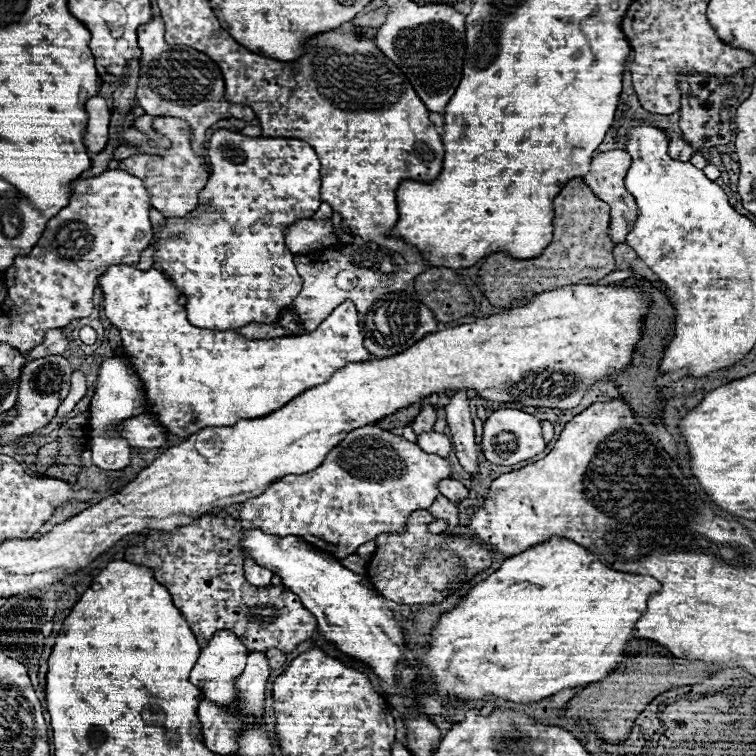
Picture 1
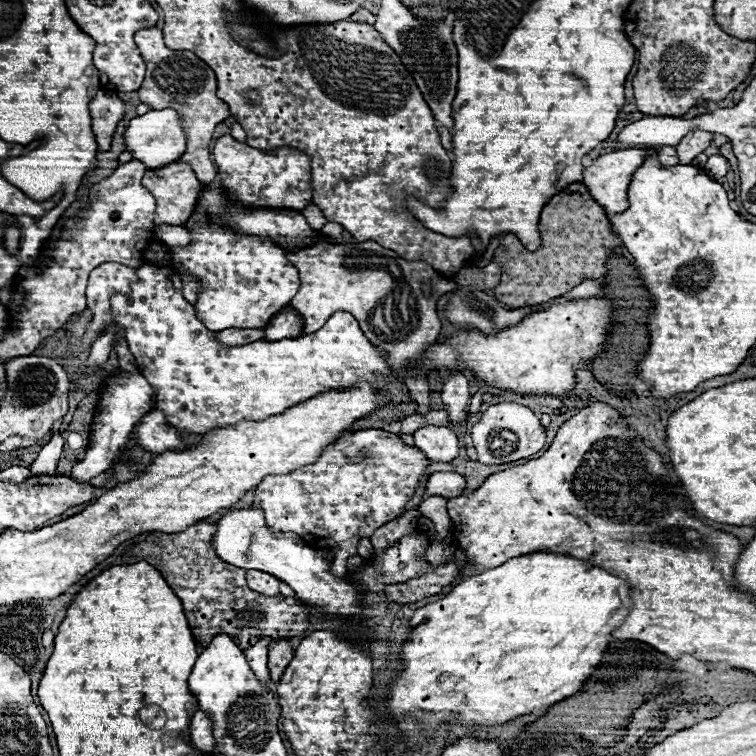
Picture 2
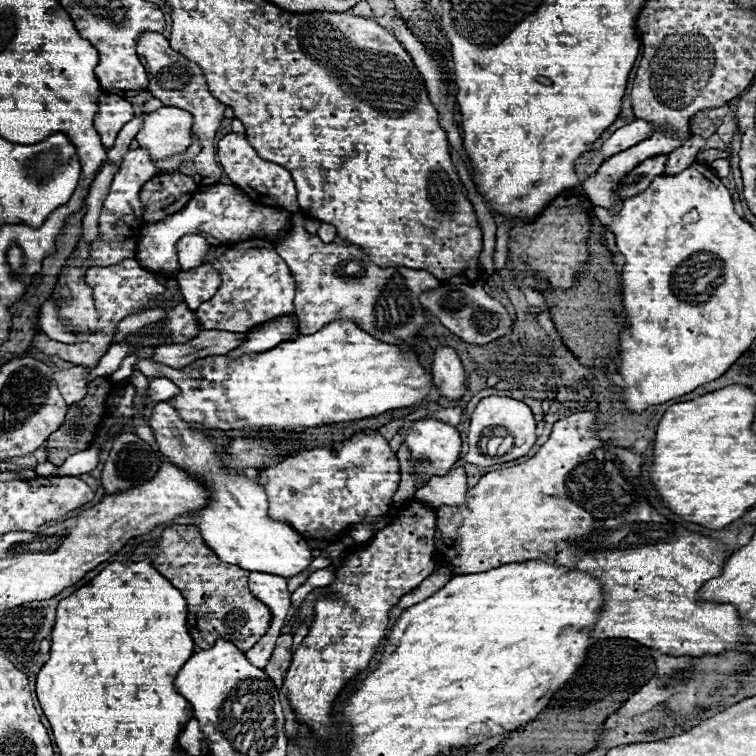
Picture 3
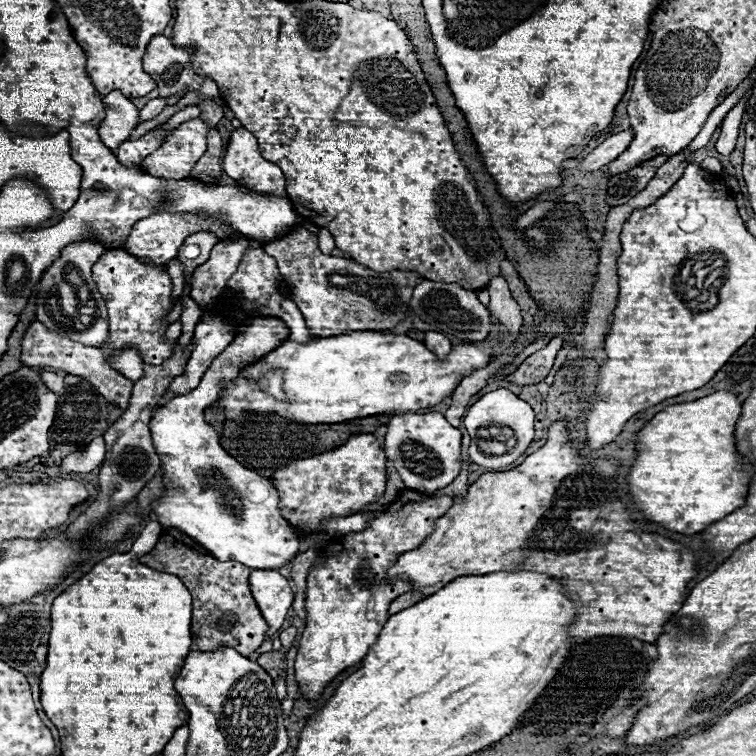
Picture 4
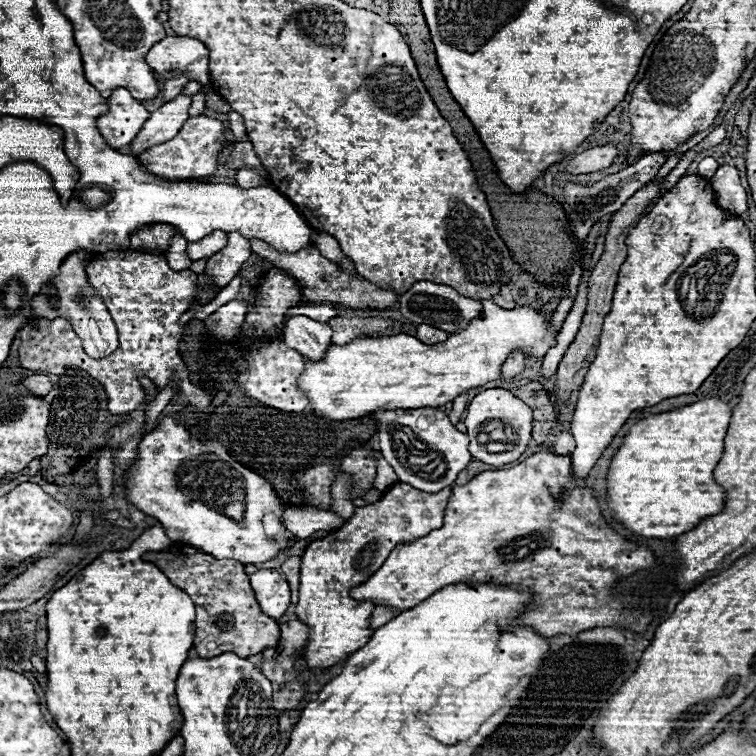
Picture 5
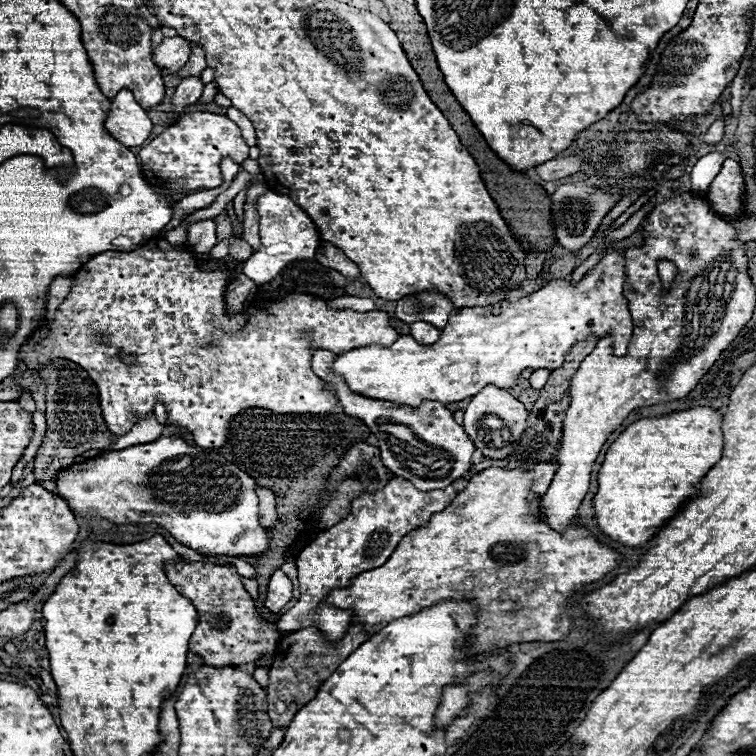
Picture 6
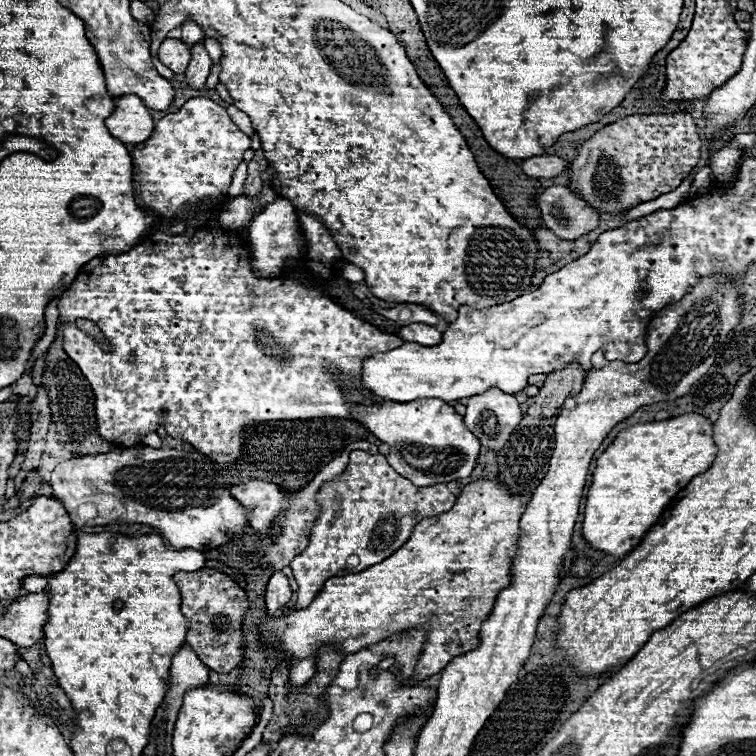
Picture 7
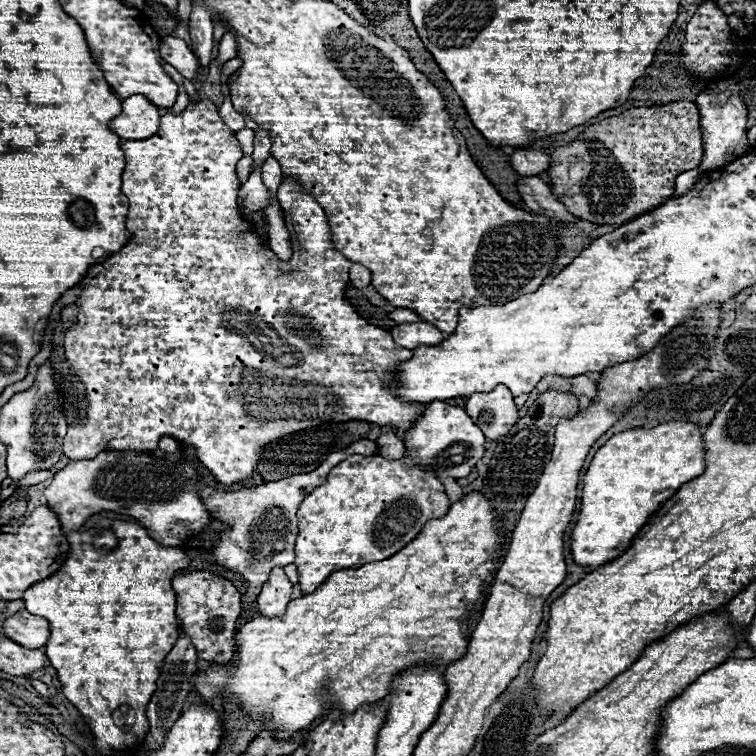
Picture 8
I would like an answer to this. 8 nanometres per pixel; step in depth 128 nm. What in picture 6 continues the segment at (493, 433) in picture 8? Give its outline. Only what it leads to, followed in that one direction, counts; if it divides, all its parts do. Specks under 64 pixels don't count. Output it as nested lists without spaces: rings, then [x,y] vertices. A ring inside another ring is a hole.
[[[486,386],[484,390],[480,390],[470,404],[464,410],[464,430],[468,432],[468,436],[472,438],[474,446],[492,460],[502,460],[508,458],[514,452],[514,442],[518,442],[524,434],[526,428],[526,416],[528,410],[524,408],[522,402],[518,402],[514,396],[510,396],[506,390],[496,388],[496,386]],[[494,414],[498,418],[504,420],[504,424],[510,428],[512,432],[512,442],[506,444],[504,448],[488,448],[482,442],[482,436],[478,434],[478,422],[484,420],[484,416]]]

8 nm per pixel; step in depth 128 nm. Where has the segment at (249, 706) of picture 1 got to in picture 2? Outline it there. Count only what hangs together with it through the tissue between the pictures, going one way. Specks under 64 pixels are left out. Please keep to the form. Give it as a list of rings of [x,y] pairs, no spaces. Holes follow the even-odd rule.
[[[264,638],[264,640],[260,640],[258,644],[254,644],[252,648],[246,650],[246,660],[248,660],[252,672],[256,674],[256,678],[262,684],[268,684],[270,682],[270,672],[268,672],[268,666],[266,666],[268,644],[270,644],[270,638]],[[198,710],[192,718],[192,726],[190,726],[190,734],[192,734],[192,744],[202,750],[202,752],[212,752],[214,750],[214,732],[212,732],[212,720]]]

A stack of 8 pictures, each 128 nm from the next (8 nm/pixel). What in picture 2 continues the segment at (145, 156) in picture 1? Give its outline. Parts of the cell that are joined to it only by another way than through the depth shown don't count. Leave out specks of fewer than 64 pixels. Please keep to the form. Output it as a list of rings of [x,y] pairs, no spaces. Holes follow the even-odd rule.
[[[178,158],[178,162],[172,162],[170,166],[162,166],[158,170],[146,170],[142,184],[148,186],[148,190],[156,198],[156,218],[154,218],[154,222],[156,224],[174,224],[174,226],[182,226],[190,220],[190,216],[194,214],[194,208],[198,204],[200,192],[204,190],[204,184],[196,178],[190,164],[180,160],[180,158]]]

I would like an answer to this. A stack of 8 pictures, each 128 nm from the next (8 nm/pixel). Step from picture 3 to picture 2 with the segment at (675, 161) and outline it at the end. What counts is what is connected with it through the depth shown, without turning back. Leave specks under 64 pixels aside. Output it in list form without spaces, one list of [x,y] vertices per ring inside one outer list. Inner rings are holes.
[[[692,130],[692,132],[688,132],[680,140],[680,144],[676,146],[680,164],[690,164],[700,152],[704,152],[710,146],[712,140],[714,140],[712,132],[706,132],[706,130]]]

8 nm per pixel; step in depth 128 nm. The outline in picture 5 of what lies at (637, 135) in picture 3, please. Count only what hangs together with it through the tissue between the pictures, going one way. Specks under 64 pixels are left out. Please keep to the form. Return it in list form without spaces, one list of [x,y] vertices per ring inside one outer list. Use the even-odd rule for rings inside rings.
[[[616,144],[596,146],[592,150],[586,150],[586,152],[578,154],[572,162],[568,162],[566,172],[570,172],[570,174],[598,172],[602,168],[608,168],[616,156],[618,156],[618,146]]]

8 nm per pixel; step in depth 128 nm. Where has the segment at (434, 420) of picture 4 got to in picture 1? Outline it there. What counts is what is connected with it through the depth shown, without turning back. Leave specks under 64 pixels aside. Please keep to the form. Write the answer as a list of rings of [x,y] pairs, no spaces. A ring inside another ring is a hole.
[[[426,432],[418,436],[418,446],[422,450],[426,450],[428,454],[438,454],[448,458],[450,450],[452,450],[452,442],[446,434],[438,434],[438,432]]]

